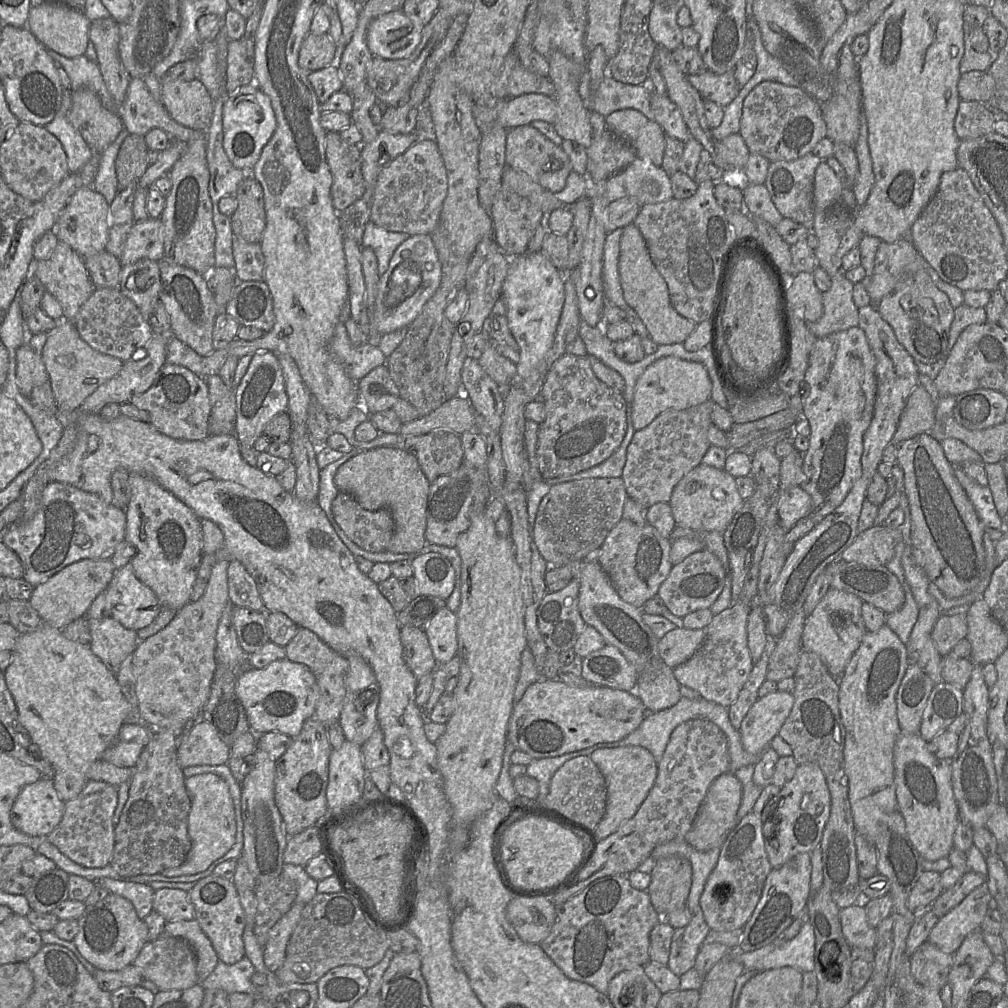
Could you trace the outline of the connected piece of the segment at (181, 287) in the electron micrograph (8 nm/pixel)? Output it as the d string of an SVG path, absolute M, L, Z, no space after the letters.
M165 258L159 260L158 265L161 278L160 301L169 315L172 335L202 357L210 354L214 351L212 335L218 307L205 276Z

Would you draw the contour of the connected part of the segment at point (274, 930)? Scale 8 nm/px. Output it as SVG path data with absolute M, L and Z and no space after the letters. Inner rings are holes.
M295 902L269 931L267 943L263 948L263 959L267 969L274 973L284 963L287 944L301 918L304 907L305 905Z

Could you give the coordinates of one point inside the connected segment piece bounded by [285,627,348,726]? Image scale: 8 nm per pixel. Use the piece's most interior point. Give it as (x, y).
(329, 667)

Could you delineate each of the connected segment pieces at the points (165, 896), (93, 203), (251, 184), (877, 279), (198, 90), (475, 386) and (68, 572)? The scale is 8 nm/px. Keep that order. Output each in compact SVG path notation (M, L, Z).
M163 888L156 890L152 911L162 915L166 922L195 919L195 910L189 899L189 893L181 889Z
M85 186L77 190L61 211L53 232L59 241L70 246L83 259L106 250L110 229L110 204L104 196Z
M247 175L239 184L235 198L237 207L230 217L234 237L249 243L259 243L266 227L262 186Z
M910 238L896 242L881 241L871 276L861 281L871 299L880 300L892 293L897 285L918 270L924 269L925 259Z
M161 79L162 103L170 116L193 130L206 131L213 114L213 99L203 83L193 80Z
M466 357L462 367L462 392L476 413L500 432L504 397L499 387L480 366L478 359Z
M110 559L79 560L34 587L29 602L44 624L62 630L75 619L86 616L95 598L108 587L116 570Z

